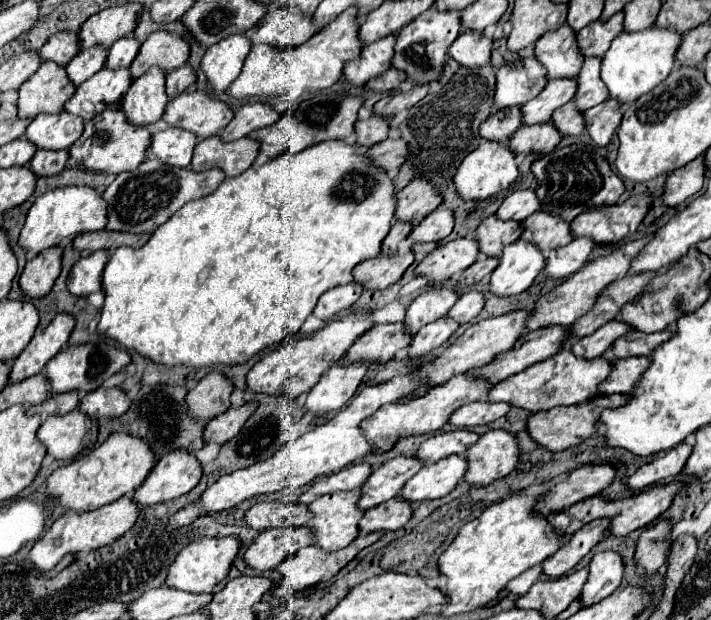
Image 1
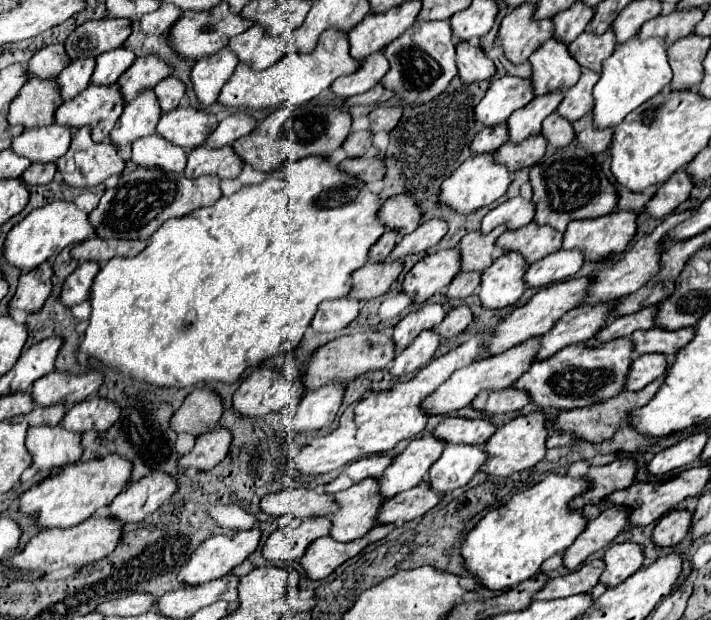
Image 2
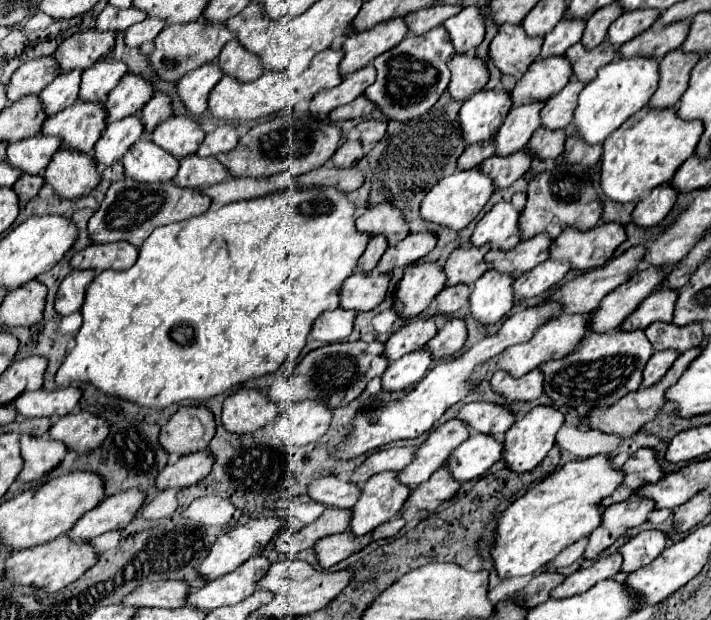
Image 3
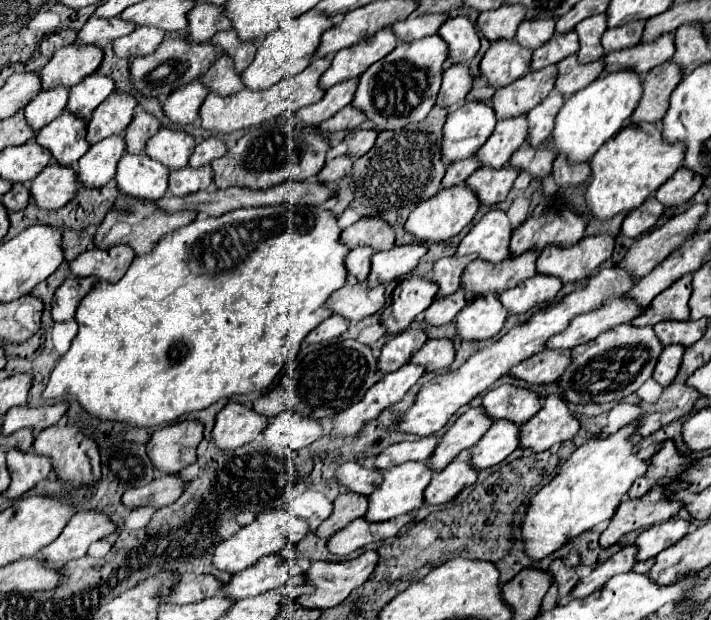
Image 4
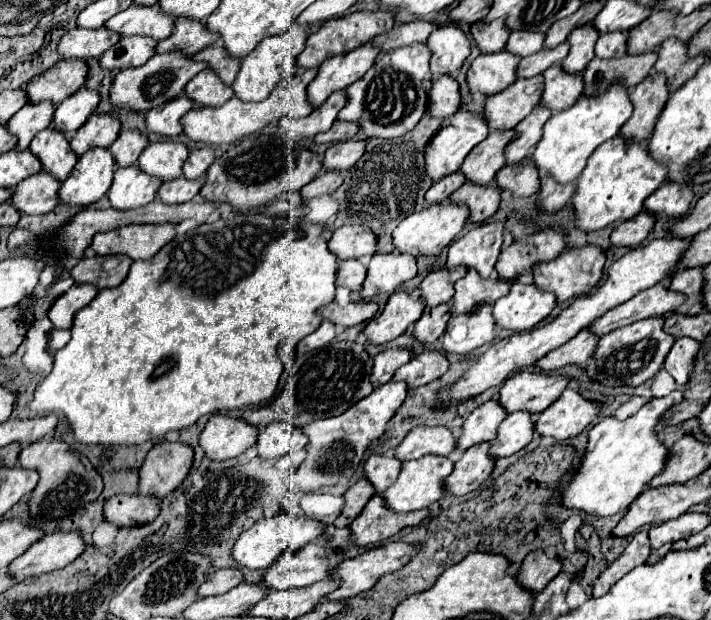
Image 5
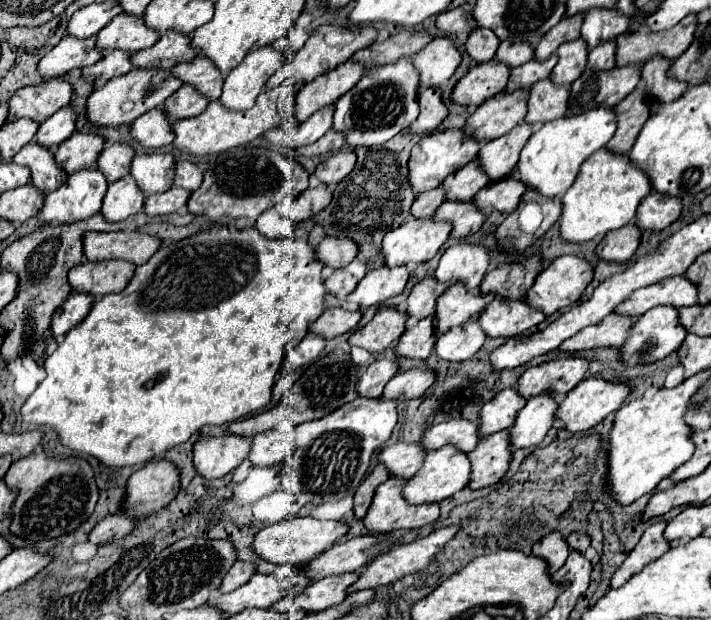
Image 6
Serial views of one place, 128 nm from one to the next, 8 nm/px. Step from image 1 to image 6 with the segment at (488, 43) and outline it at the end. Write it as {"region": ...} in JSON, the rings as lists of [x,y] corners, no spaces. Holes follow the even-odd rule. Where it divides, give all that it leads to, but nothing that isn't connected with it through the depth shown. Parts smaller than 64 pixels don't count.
{"region":[[[426,88],[420,98],[420,116],[410,126],[410,132],[434,132],[444,118],[448,116],[448,108],[442,102],[442,88]]]}

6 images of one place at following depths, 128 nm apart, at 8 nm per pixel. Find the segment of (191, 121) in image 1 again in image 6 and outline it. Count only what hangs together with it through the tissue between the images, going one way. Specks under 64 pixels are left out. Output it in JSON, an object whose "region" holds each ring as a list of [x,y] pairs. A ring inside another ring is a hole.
{"region":[[[136,154],[130,174],[146,194],[156,194],[172,188],[176,158],[172,154]]]}

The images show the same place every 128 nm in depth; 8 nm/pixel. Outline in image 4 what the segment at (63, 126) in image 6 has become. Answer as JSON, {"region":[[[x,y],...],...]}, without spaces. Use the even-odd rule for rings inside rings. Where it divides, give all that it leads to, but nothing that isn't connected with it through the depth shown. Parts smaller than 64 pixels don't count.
{"region":[[[94,72],[70,90],[70,100],[66,108],[80,118],[88,118],[102,104],[102,100],[112,94],[112,90],[114,80],[106,74]]]}

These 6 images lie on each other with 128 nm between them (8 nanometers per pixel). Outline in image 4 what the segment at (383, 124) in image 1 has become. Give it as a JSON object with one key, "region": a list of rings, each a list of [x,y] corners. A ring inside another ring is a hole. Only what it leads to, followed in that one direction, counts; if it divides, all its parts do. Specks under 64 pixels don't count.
{"region":[[[342,154],[342,156],[336,156],[334,160],[326,162],[326,166],[320,170],[320,180],[328,180],[328,182],[336,182],[340,178],[344,178],[350,170],[352,170],[352,164],[354,160],[348,156],[348,154]]]}

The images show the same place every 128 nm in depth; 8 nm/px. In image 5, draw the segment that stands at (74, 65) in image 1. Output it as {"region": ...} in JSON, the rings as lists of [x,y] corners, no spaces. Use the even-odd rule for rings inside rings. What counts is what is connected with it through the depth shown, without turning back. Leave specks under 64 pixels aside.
{"region":[[[48,100],[26,104],[24,108],[20,108],[6,124],[8,130],[18,136],[16,148],[28,148],[28,144],[32,142],[36,132],[50,126],[54,112],[56,112],[56,104],[48,102]]]}

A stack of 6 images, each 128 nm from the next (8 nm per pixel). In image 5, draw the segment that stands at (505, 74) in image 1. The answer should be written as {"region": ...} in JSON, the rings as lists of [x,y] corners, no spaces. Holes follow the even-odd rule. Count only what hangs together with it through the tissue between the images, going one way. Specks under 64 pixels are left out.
{"region":[[[458,110],[456,114],[452,114],[444,122],[444,126],[438,130],[438,134],[428,144],[426,156],[424,156],[426,172],[430,176],[434,176],[434,182],[448,176],[448,174],[452,174],[452,172],[456,172],[462,166],[464,158],[470,154],[470,150],[476,144],[480,144],[488,136],[488,132],[490,132],[490,128],[488,128],[488,122],[486,122],[482,112],[462,112],[462,110]]]}

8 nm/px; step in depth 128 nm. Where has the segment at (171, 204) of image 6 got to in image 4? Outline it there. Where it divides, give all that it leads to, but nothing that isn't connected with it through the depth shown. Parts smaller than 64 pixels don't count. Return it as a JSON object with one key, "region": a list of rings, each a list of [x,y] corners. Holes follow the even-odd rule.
{"region":[[[184,166],[178,168],[170,174],[170,190],[176,196],[184,196],[184,194],[192,194],[198,190],[206,190],[210,184],[214,182],[214,170],[212,166],[200,166],[200,168],[192,168],[192,166]]]}

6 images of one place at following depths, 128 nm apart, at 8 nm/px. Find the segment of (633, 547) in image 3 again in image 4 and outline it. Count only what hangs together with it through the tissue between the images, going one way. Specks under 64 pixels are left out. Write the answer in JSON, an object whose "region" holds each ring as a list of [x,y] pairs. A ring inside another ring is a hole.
{"region":[[[670,518],[662,524],[650,526],[648,530],[640,532],[640,536],[636,538],[634,546],[638,548],[636,552],[636,560],[650,560],[654,558],[658,552],[662,552],[664,548],[676,544],[684,534],[688,534],[690,530],[690,522],[680,520],[680,518]]]}

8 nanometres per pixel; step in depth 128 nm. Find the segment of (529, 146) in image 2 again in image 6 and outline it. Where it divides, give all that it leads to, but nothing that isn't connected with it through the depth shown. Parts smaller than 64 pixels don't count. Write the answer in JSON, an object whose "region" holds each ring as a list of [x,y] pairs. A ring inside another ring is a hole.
{"region":[[[446,200],[438,210],[434,220],[452,220],[454,230],[452,238],[462,240],[468,234],[474,234],[482,228],[486,222],[486,214],[474,204],[474,202],[458,202],[458,200]]]}

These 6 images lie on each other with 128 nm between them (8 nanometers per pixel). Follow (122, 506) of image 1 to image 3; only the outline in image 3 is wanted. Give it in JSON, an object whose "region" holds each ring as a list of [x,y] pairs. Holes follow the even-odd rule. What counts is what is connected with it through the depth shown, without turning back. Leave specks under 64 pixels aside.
{"region":[[[62,534],[56,540],[50,540],[48,544],[12,552],[8,556],[6,578],[14,580],[16,584],[28,584],[34,588],[44,588],[46,592],[58,592],[60,588],[66,588],[70,582],[82,576],[88,568],[92,568],[96,560],[98,560],[98,552],[94,550],[92,542],[70,540],[66,534]]]}

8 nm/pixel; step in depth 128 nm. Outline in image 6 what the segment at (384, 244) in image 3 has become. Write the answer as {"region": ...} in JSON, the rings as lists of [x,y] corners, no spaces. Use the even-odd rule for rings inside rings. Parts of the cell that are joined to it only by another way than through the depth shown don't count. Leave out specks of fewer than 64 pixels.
{"region":[[[344,268],[334,270],[328,278],[326,278],[326,290],[334,296],[348,296],[354,292],[354,288],[358,286],[358,278],[352,276],[350,272],[346,272]]]}

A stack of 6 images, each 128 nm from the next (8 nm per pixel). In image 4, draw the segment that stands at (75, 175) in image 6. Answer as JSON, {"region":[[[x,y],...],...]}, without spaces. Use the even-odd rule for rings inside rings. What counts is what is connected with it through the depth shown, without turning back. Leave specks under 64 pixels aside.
{"region":[[[124,134],[108,136],[96,144],[78,160],[76,172],[82,184],[90,188],[100,188],[116,174],[116,164],[126,150]]]}

